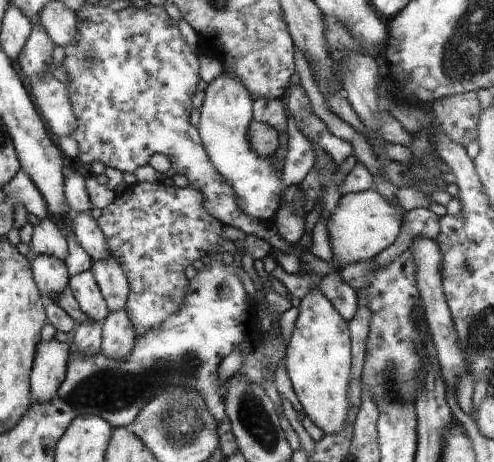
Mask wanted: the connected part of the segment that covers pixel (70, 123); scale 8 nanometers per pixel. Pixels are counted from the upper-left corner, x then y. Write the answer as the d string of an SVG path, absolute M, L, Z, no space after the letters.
M52 74L29 82L30 91L33 91L37 107L40 108L45 123L49 125L49 131L53 131L53 135L58 138L70 136L76 129L76 117L72 112L66 85Z

